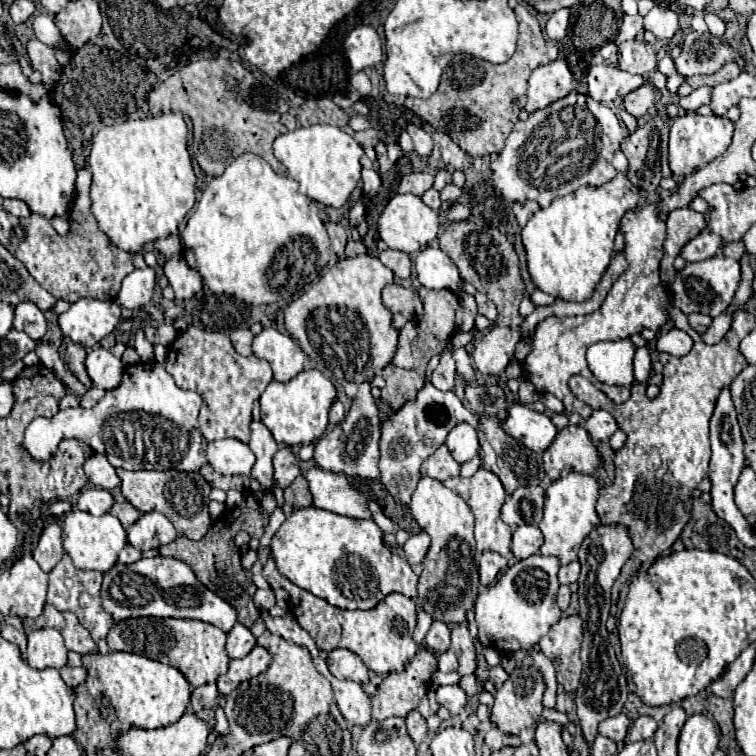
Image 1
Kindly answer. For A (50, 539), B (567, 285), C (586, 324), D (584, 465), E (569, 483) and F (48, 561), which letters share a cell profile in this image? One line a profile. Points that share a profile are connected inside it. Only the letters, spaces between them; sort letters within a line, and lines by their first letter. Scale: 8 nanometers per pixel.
A F
B
C
D
E

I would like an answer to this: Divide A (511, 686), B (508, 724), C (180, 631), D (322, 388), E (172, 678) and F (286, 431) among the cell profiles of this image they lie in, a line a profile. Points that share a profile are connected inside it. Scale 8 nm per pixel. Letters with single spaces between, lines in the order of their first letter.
A B
C
D F
E

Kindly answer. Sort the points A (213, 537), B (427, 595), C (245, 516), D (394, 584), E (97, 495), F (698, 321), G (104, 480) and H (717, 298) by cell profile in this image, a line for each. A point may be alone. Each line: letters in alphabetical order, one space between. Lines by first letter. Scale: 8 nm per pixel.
A C
B
D
E
F
G
H

